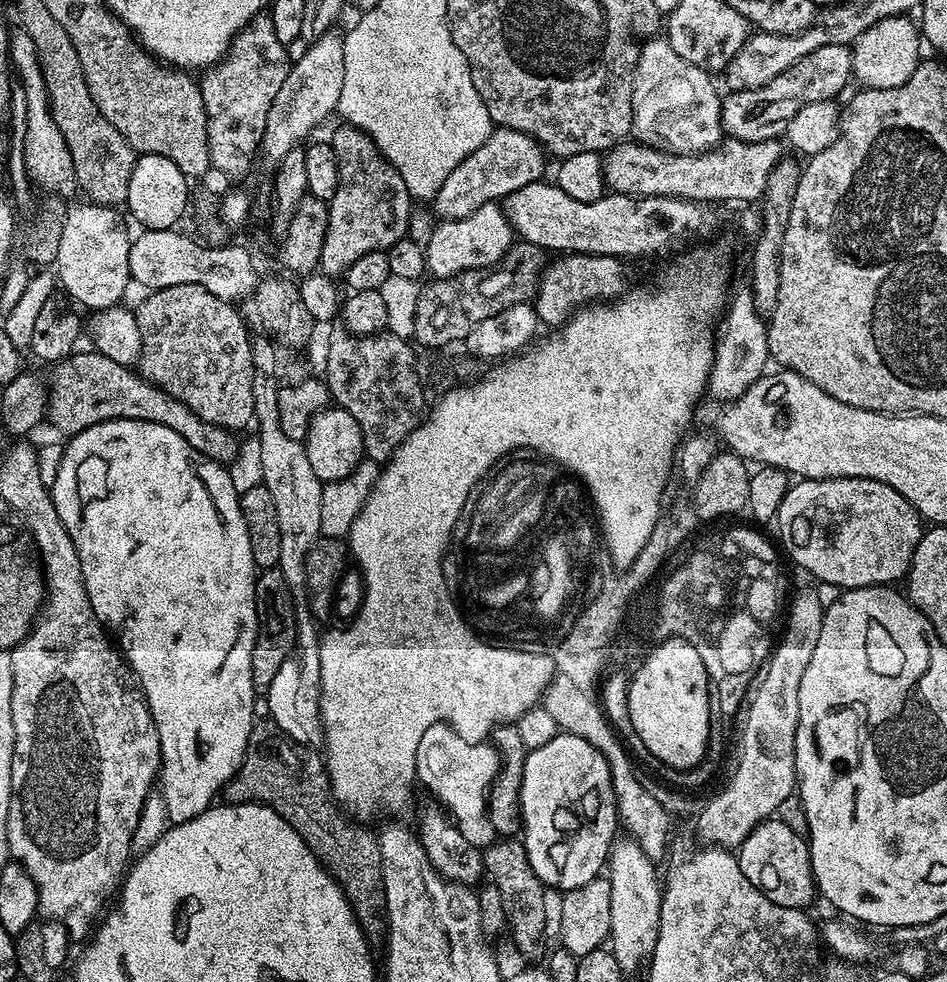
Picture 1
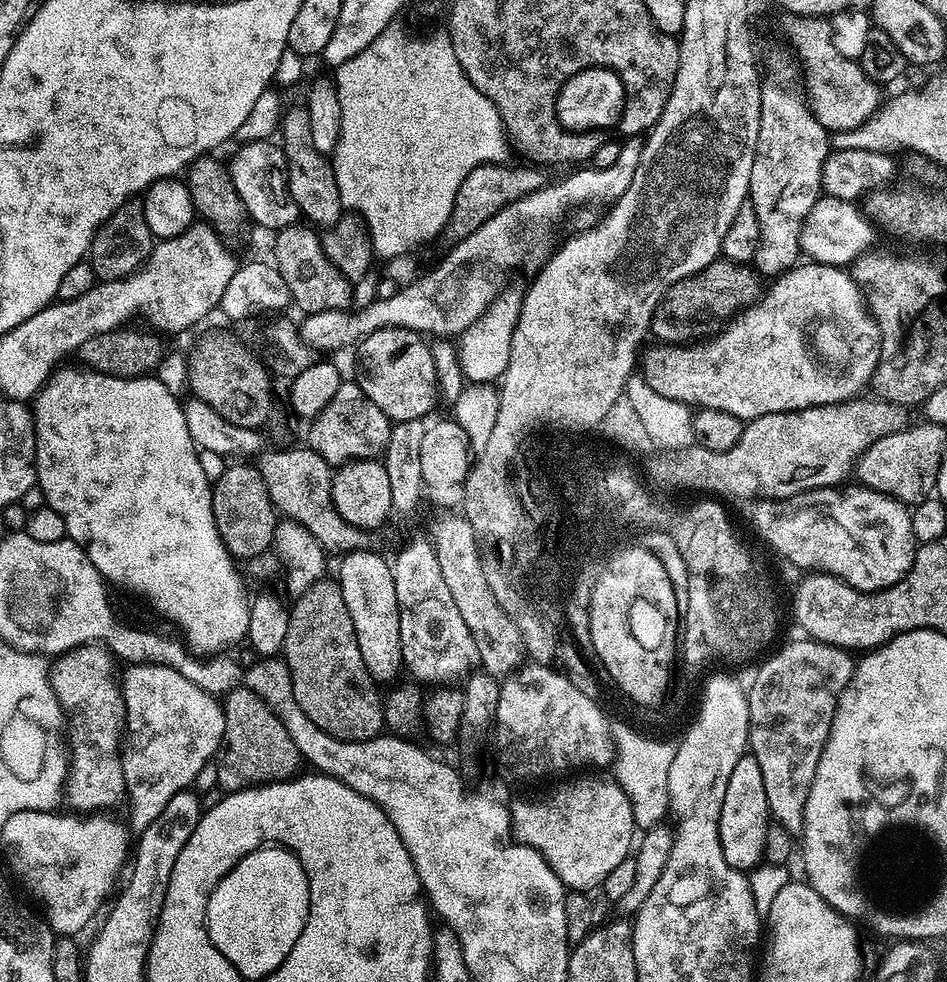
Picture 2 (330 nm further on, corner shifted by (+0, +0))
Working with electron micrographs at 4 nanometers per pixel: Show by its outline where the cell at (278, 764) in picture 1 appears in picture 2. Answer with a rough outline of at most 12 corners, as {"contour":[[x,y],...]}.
{"contour":[[246,687],[222,700],[225,793],[297,775],[300,751]]}

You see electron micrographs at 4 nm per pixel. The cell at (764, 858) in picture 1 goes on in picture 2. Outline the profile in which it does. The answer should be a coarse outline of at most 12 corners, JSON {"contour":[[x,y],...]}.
{"contour":[[758,758],[730,773],[722,854],[747,873],[763,861],[769,823]]}

